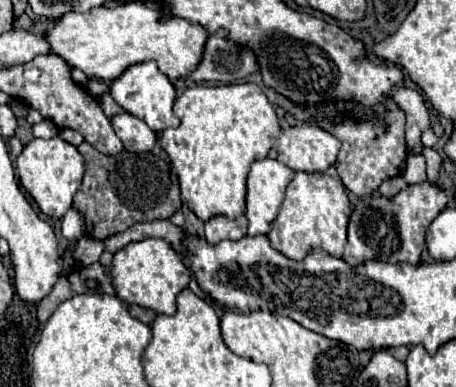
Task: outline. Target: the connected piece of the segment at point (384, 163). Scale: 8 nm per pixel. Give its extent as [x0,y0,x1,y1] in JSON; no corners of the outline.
[320,99,406,197]

